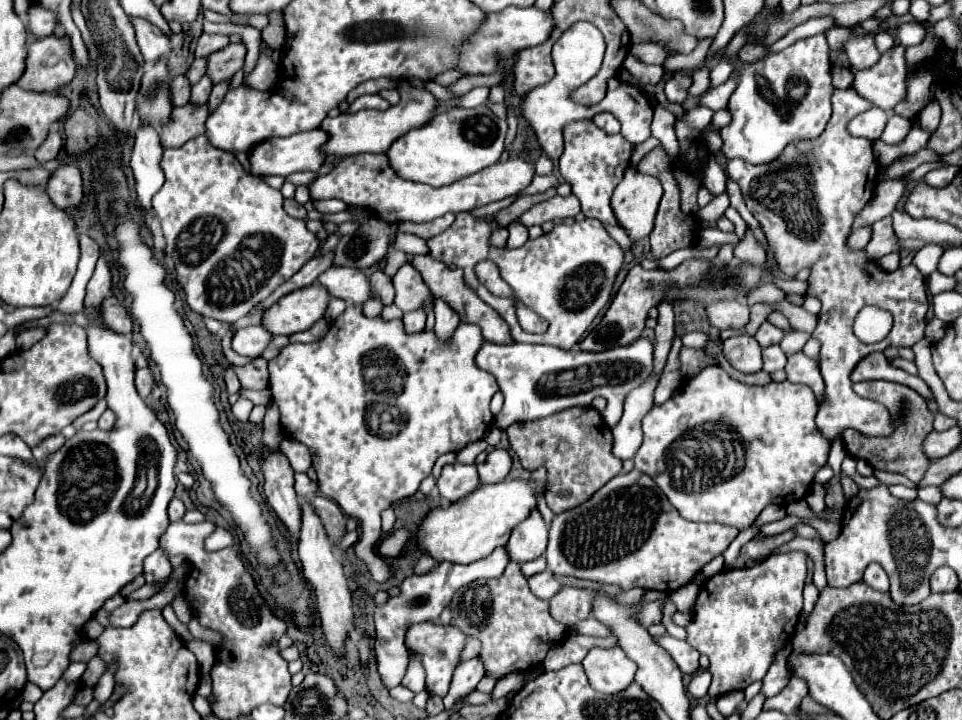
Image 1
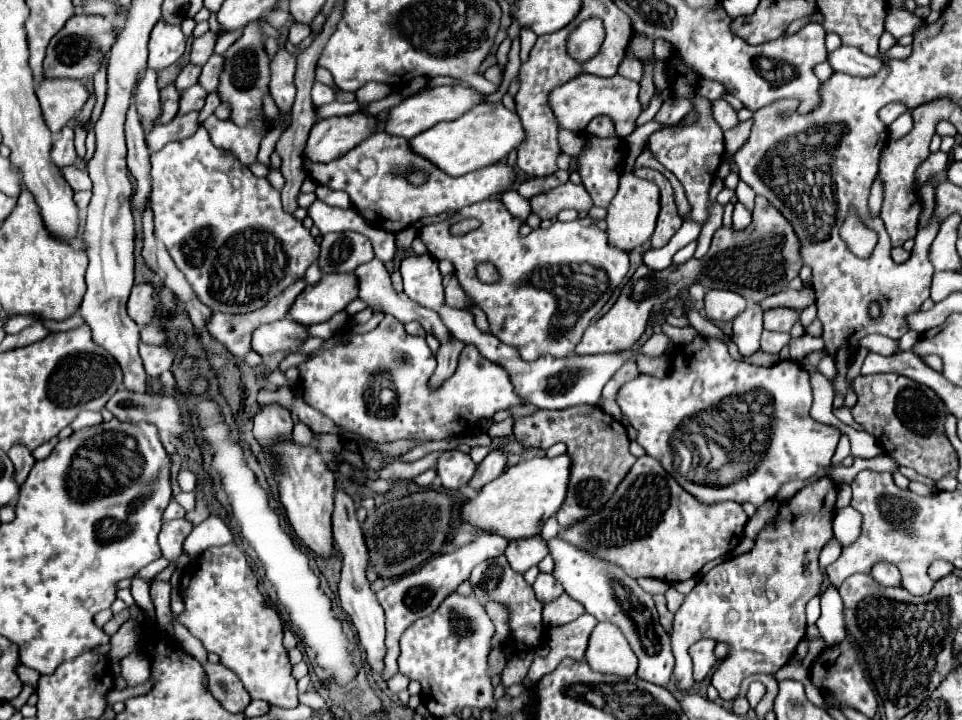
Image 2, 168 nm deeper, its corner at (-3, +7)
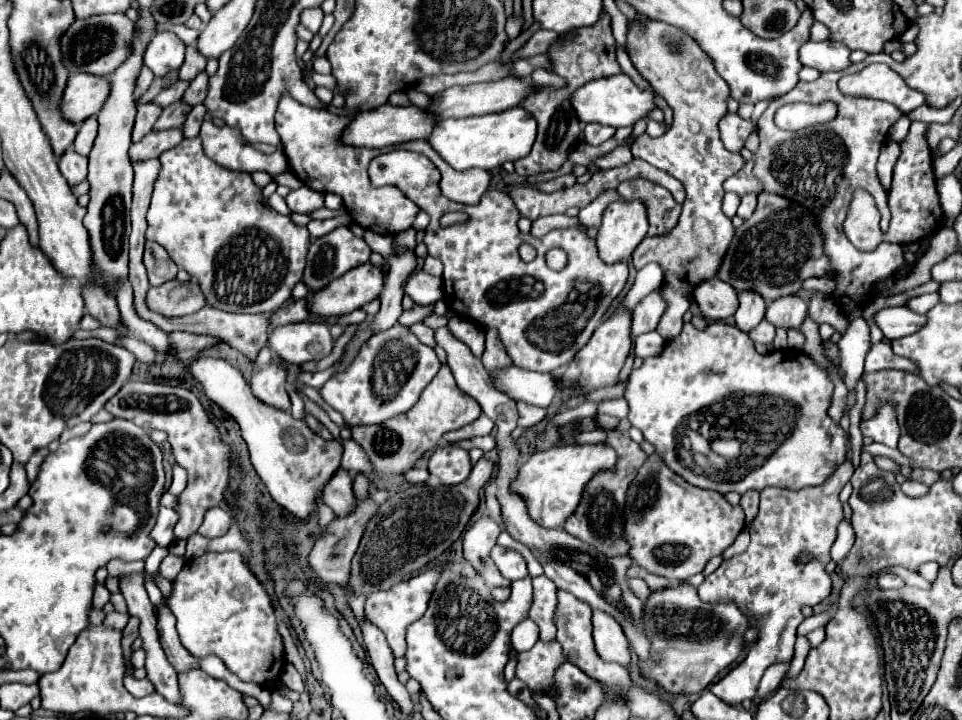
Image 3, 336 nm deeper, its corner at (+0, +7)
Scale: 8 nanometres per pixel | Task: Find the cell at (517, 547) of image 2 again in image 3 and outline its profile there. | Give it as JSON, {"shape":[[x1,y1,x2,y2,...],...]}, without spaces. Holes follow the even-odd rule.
{"shape":[[494,546,492,548,492,560,496,562,496,566,500,568,502,576,508,580,520,580,528,576,528,568,526,568,526,560,520,552,516,550,508,550,502,546]]}

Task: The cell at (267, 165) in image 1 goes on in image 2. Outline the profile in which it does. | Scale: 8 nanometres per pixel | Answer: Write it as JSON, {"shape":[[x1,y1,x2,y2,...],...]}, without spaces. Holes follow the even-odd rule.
{"shape":[[365,112,319,120,309,132,303,154,313,162,331,162,367,140,377,124,377,118]]}

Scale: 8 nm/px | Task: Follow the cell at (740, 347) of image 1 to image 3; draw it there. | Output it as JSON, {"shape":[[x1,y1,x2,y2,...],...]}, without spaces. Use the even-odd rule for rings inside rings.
{"shape":[[748,290,748,292,740,292,738,294,740,300,740,308,736,310,734,318,736,318,736,326,742,332,750,332,752,328,756,328,762,320,764,320,764,310,766,310,766,302,762,300,760,294]]}

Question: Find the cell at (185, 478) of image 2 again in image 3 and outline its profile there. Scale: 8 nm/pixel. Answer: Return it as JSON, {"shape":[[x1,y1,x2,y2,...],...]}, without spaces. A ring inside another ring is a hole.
{"shape":[[174,464,174,476,172,476,172,484,170,484,168,492,172,492,174,496,178,496,184,488,186,488,186,472,184,472,184,468,180,468,178,464]]}

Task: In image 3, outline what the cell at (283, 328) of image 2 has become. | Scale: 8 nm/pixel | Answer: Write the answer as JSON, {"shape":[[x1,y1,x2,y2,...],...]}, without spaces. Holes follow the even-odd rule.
{"shape":[[298,322,272,328,268,334,268,346,288,364,302,364,308,360,320,360,332,350,332,336,324,322]]}

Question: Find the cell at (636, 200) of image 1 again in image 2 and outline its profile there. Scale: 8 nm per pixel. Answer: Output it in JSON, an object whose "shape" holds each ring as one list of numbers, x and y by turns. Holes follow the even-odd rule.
{"shape":[[633,172,623,174,619,182,619,190,607,208,605,222,607,222,609,244,623,252,631,252,633,248,647,244,647,240,655,230,657,214,659,214,659,188,655,188,655,184,647,180,639,180]]}

